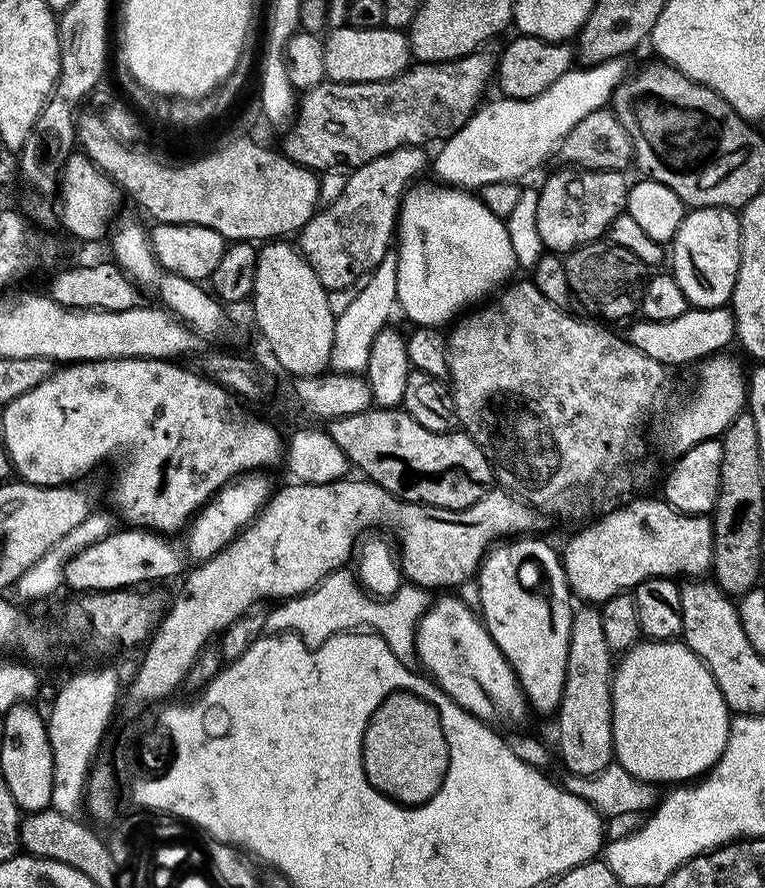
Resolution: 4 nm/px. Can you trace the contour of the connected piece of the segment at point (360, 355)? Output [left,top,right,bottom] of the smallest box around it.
[329,248,397,375]

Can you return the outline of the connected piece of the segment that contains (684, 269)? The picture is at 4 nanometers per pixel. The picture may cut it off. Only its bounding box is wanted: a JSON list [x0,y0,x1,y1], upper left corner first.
[670,208,740,308]

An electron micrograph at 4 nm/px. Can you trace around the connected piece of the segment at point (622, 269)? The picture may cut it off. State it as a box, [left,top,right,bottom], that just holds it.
[563,242,646,321]

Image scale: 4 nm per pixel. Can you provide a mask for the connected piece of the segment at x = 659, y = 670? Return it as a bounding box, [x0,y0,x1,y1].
[612,639,729,786]

